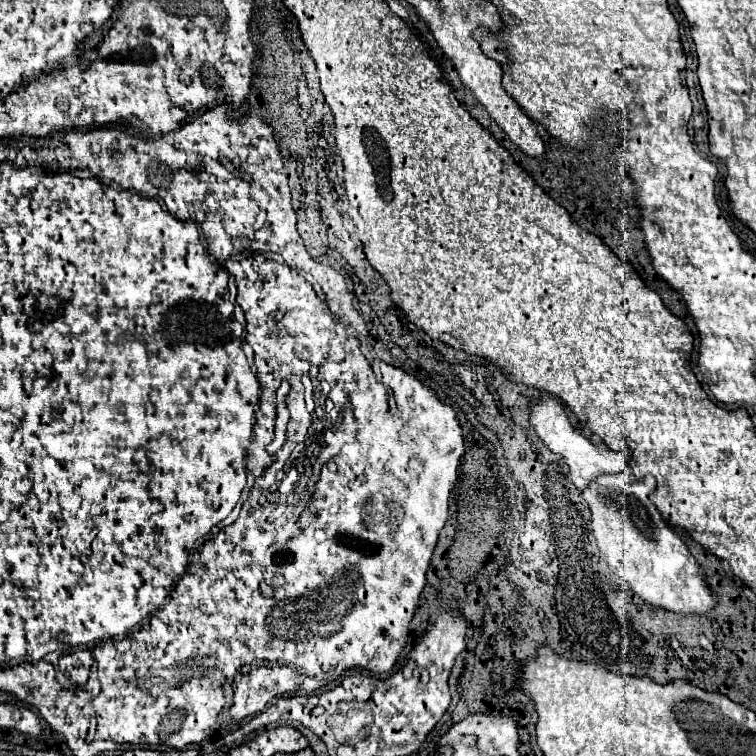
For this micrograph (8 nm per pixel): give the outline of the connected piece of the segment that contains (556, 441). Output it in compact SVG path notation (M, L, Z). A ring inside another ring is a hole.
M542 396L542 398L532 398L530 400L530 422L534 426L534 430L538 432L538 436L544 440L544 444L566 458L566 464L570 466L570 478L574 482L574 486L584 492L588 488L590 482L594 482L598 476L602 474L618 474L628 466L628 454L624 452L616 452L616 450L604 450L600 452L588 438L584 438L580 432L576 432L562 408L562 404L558 400L554 400L552 396Z

